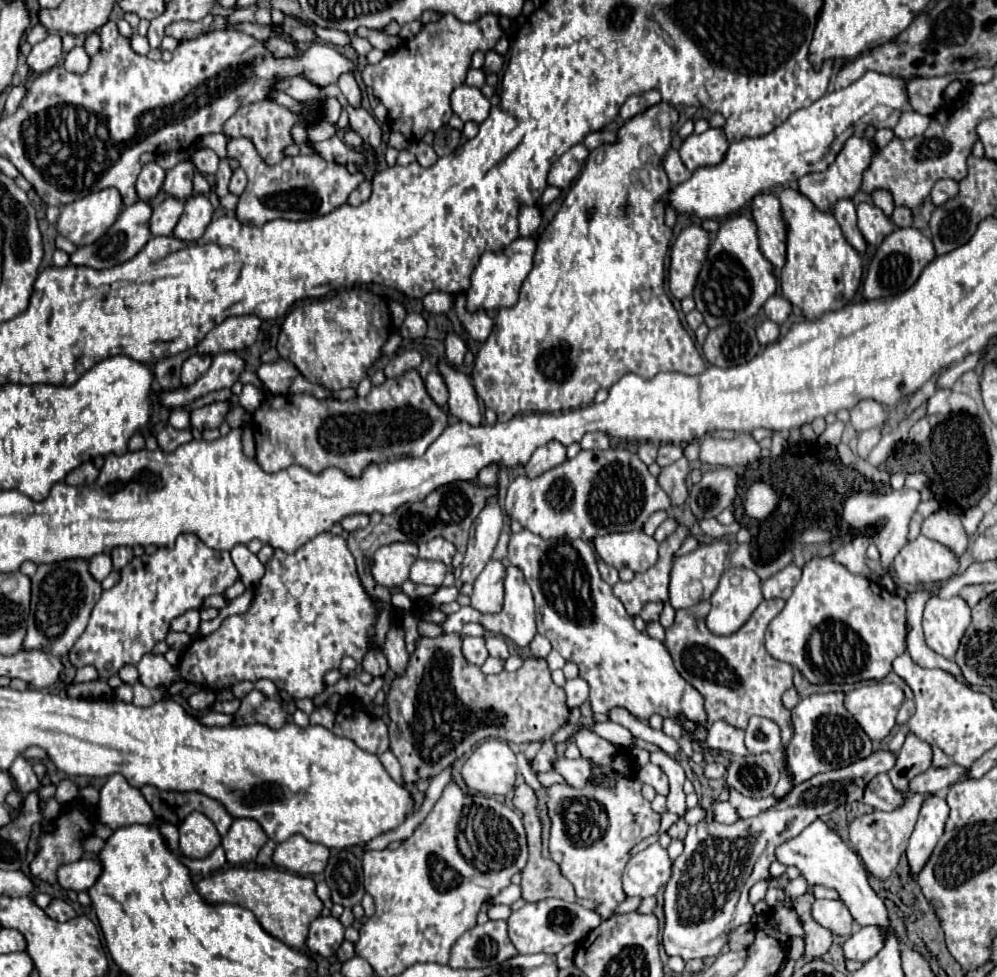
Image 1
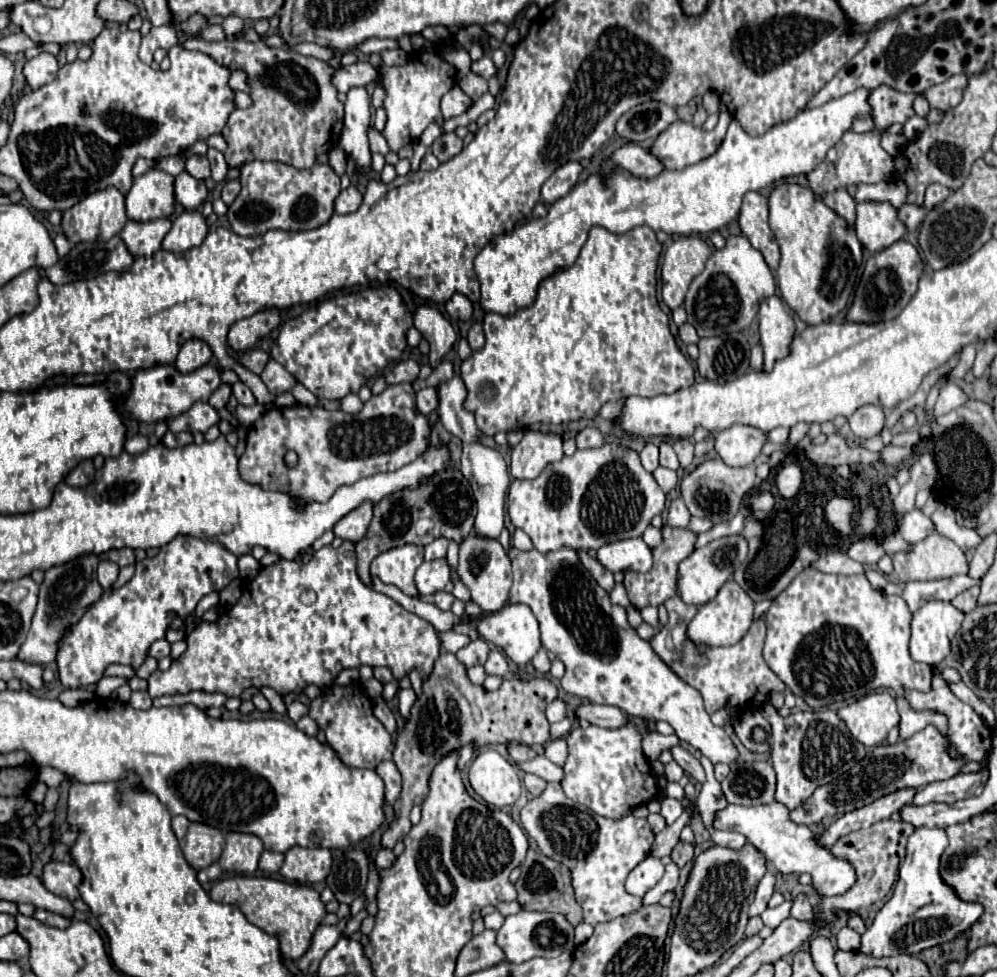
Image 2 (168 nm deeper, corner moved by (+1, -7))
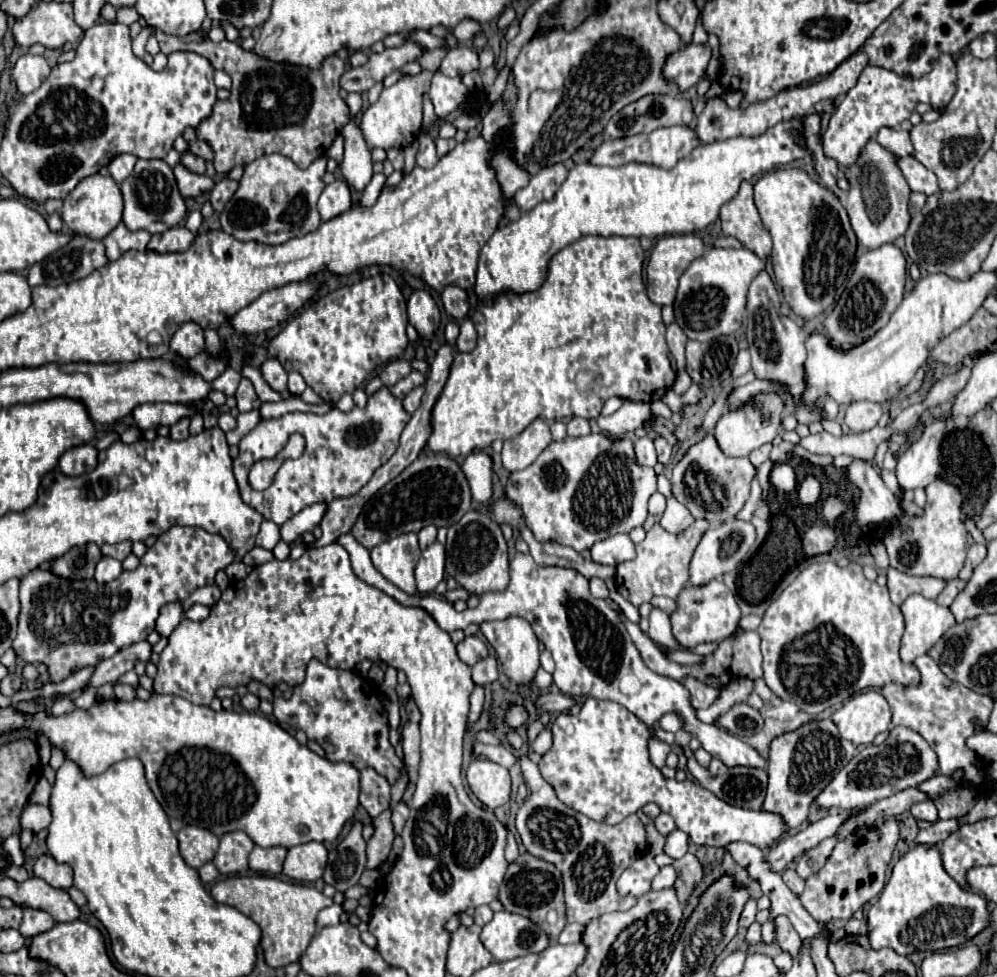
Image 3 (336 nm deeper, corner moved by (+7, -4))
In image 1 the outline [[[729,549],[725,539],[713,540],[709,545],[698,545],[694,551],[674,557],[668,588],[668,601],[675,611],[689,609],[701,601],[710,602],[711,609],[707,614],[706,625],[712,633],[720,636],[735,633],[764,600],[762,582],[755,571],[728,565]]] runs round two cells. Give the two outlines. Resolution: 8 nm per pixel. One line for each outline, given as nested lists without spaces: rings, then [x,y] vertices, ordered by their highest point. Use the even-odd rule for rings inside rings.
[[[725,539],[713,540],[709,545],[698,545],[694,551],[686,555],[674,557],[670,580],[669,580],[669,599],[675,611],[679,609],[689,609],[693,605],[698,605],[701,601],[710,602],[711,597],[716,591],[720,578],[725,572],[728,562],[730,546]]]
[[[727,565],[710,600],[711,609],[706,618],[707,628],[715,635],[732,635],[751,618],[751,614],[763,600],[762,582],[755,571]]]

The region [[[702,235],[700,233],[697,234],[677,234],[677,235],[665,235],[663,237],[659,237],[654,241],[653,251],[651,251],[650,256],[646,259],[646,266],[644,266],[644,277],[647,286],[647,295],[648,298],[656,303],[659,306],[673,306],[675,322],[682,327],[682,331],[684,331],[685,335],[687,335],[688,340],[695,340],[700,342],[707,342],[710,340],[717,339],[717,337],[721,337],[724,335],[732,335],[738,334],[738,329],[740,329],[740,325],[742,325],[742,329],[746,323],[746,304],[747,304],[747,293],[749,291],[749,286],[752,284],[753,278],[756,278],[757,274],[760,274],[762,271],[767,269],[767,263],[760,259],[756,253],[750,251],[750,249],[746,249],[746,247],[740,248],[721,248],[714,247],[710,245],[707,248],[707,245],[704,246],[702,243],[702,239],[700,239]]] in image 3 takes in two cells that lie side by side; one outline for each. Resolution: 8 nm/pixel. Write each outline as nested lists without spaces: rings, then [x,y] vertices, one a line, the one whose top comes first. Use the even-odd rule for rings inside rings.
[[[700,233],[665,235],[654,241],[653,251],[646,259],[646,266],[644,266],[647,295],[653,303],[659,306],[673,306],[680,276],[688,269],[692,261],[704,254],[707,248],[700,237],[702,237]]]
[[[710,245],[706,248],[704,254],[692,261],[688,269],[680,276],[677,295],[673,304],[675,322],[682,327],[688,340],[707,342],[724,335],[738,334],[740,325],[743,329],[746,323],[749,286],[752,284],[753,278],[756,278],[757,274],[765,269],[767,269],[767,263],[744,246],[721,248]]]

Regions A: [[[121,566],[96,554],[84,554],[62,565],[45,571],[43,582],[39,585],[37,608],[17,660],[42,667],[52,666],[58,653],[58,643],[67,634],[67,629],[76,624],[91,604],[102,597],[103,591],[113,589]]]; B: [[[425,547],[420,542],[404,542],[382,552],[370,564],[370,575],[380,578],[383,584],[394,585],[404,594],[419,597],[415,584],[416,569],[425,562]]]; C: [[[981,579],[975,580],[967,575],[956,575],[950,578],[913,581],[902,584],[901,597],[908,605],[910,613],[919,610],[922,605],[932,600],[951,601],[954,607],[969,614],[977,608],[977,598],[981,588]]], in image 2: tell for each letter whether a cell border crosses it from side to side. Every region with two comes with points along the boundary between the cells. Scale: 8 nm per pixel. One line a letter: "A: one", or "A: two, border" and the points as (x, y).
A: two, border (102, 558), (96, 566), (96, 579), (103, 590)
B: one
C: two, border (978, 586), (973, 585), (961, 591), (950, 600)

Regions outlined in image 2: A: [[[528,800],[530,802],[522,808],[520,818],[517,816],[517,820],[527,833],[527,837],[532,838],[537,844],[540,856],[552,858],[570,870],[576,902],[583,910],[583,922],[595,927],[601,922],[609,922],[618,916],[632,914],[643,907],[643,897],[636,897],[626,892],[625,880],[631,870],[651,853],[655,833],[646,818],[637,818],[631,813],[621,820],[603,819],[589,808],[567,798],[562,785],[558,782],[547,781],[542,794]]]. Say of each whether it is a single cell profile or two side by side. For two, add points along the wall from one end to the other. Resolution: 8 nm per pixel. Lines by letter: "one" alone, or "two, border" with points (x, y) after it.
A: one

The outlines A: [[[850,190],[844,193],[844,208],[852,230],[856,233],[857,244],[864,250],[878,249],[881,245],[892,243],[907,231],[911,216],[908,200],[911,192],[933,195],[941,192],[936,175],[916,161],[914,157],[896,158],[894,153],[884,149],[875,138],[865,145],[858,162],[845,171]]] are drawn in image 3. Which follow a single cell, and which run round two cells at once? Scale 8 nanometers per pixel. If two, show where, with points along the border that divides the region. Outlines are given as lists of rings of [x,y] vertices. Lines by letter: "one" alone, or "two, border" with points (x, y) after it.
A: two, border (897, 158), (896, 164), (911, 191)

